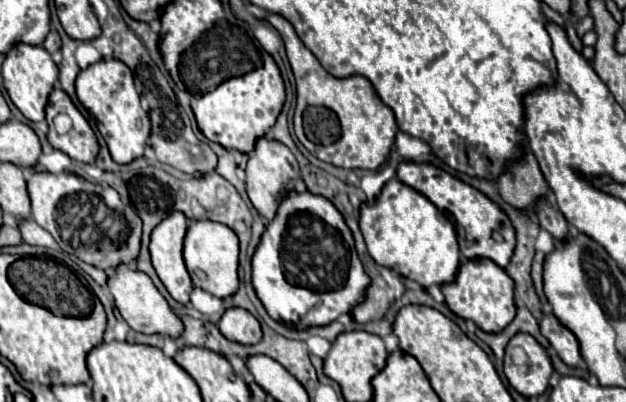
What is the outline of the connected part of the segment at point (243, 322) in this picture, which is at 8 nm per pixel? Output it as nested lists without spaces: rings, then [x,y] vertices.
[[[229,308],[217,326],[227,340],[239,344],[257,344],[263,336],[259,320],[243,308]]]

